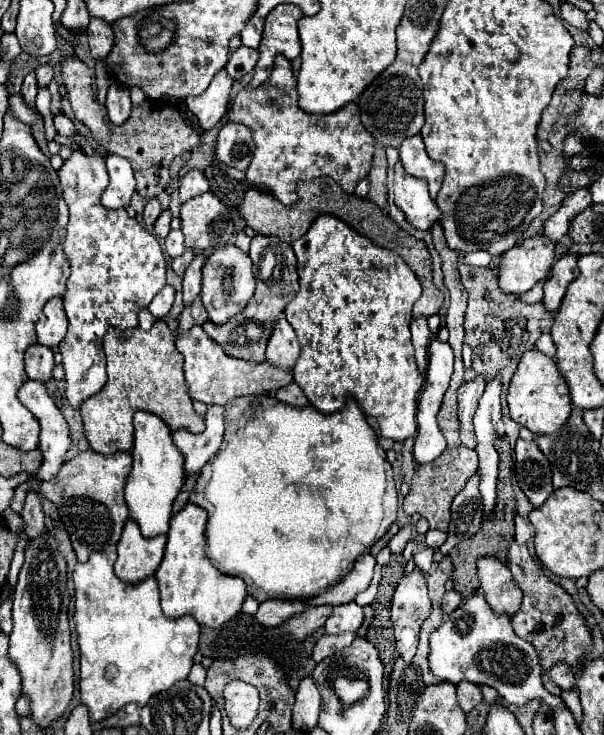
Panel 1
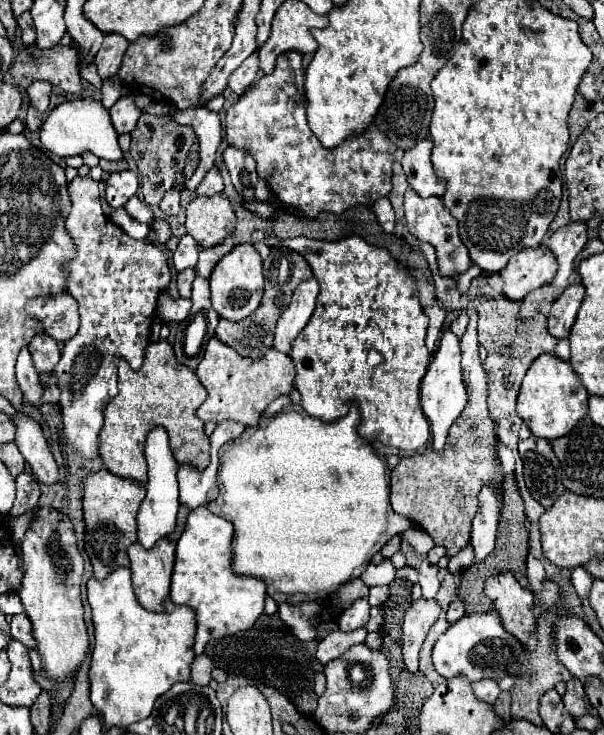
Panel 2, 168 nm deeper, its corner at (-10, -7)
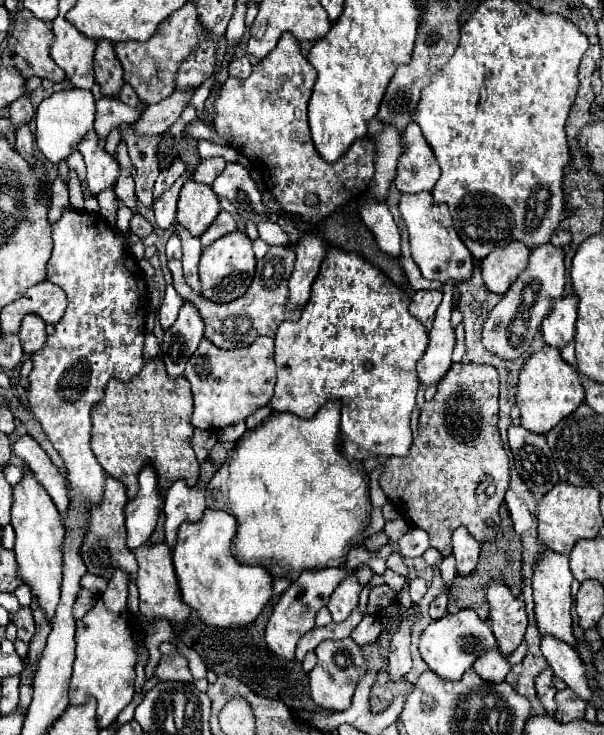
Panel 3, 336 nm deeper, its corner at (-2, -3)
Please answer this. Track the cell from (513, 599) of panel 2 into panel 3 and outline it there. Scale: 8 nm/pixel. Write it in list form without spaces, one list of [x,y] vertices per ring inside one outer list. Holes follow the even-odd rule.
[[[493,579],[485,587],[485,593],[491,607],[489,619],[493,621],[493,633],[497,637],[501,653],[507,655],[523,643],[529,623],[525,603],[521,597],[515,597],[503,581],[497,579]]]

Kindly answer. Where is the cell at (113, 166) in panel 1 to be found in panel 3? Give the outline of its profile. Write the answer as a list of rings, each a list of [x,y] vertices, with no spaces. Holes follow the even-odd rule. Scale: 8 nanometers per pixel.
[[[89,133],[79,143],[79,151],[83,153],[83,159],[87,165],[89,191],[93,195],[97,195],[105,189],[113,189],[121,175],[121,167],[119,167],[117,159],[97,145],[97,137],[93,137],[93,133]]]

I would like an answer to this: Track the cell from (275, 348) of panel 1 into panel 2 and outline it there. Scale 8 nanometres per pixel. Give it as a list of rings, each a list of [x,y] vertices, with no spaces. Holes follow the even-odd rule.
[[[315,277],[299,283],[299,287],[293,293],[293,299],[291,299],[289,307],[281,313],[281,317],[277,321],[277,327],[275,327],[273,347],[277,351],[281,351],[281,353],[291,351],[293,337],[307,325],[309,317],[313,315],[317,293],[319,293],[319,285],[317,285]]]

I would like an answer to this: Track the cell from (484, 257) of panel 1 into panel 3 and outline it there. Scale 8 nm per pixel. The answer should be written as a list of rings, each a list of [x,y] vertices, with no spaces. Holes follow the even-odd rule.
[[[447,281],[443,285],[443,301],[435,313],[433,329],[429,331],[429,345],[417,363],[417,377],[425,387],[437,385],[451,367],[451,353],[455,345],[455,329],[449,321],[453,309],[453,287],[455,281]]]

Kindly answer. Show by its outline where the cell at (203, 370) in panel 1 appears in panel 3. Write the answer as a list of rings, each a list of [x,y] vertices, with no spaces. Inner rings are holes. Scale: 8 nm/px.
[[[207,337],[199,343],[185,367],[185,379],[191,383],[195,397],[193,427],[219,431],[245,421],[255,409],[265,405],[275,391],[275,349],[271,337],[259,337],[253,345],[225,351],[215,347]]]

